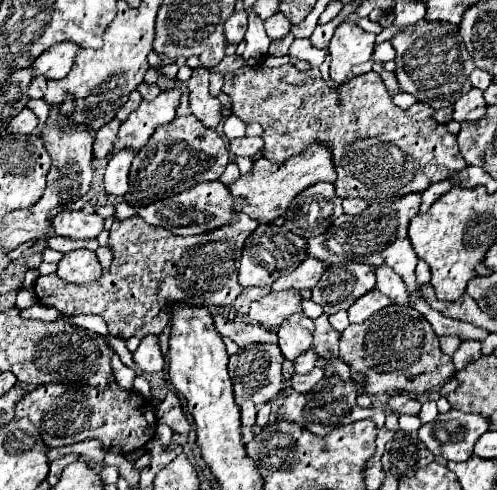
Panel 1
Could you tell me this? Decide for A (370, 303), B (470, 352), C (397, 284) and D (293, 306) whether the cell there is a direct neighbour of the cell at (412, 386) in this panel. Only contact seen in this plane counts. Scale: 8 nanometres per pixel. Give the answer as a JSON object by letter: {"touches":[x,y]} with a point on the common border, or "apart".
{"A":{"touches":[371,315]},"B":{"touches":[453,363]},"C":{"touches":[399,305]},"D":"apart"}

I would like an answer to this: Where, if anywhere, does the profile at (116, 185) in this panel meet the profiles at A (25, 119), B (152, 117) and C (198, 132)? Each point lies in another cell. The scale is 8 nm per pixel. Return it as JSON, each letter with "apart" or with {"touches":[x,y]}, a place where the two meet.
{"A":"apart","B":{"touches":[125,148]},"C":{"touches":[128,174]}}

